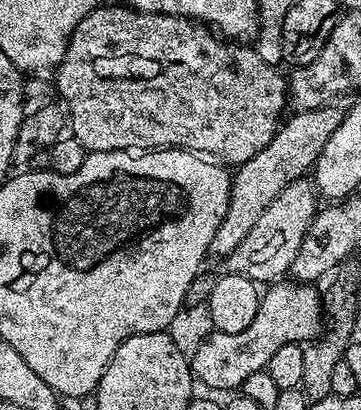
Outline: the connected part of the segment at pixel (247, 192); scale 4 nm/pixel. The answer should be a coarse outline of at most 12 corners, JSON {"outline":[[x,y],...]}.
{"outline":[[344,110],[293,113],[235,169],[209,246],[227,257],[282,188],[315,167]]}

